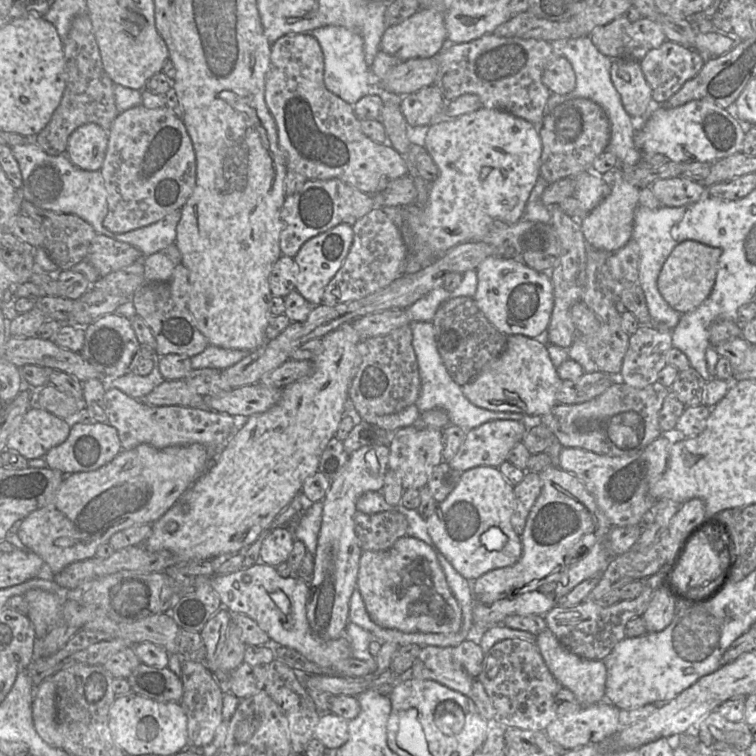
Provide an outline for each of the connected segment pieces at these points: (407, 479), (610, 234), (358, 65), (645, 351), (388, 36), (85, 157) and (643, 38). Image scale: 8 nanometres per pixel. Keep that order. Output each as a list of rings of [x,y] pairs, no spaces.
[[[409,426],[397,430],[389,445],[388,469],[394,471],[401,479],[404,490],[420,490],[427,482],[436,466],[442,461],[442,430],[418,429]]]
[[[620,166],[601,176],[611,186],[609,195],[591,212],[580,220],[585,241],[589,247],[614,253],[632,240],[635,211],[639,207],[640,190],[628,180],[628,175]]]
[[[328,25],[313,29],[310,34],[317,39],[324,56],[324,84],[345,102],[354,105],[365,95],[376,93],[376,85],[365,61],[364,41],[357,30],[344,26]]]
[[[640,326],[629,338],[619,380],[636,389],[658,382],[660,371],[668,364],[667,355],[671,348],[670,333]]]
[[[420,8],[404,21],[388,26],[380,49],[399,61],[429,58],[448,42],[443,15],[433,8]]]
[[[87,123],[70,135],[66,155],[75,166],[86,171],[100,170],[108,147],[108,131]]]
[[[625,15],[595,28],[589,35],[594,46],[611,59],[641,61],[648,51],[666,41],[660,25],[653,19],[641,17],[631,22]]]

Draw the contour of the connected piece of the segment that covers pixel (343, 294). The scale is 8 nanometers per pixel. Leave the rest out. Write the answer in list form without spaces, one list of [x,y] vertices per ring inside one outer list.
[[[381,207],[370,212],[352,226],[353,241],[342,266],[325,288],[322,303],[327,306],[351,302],[390,285],[402,275],[406,246],[398,227]]]

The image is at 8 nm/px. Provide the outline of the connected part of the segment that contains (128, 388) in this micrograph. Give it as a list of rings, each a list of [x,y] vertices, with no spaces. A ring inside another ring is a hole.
[[[154,364],[151,373],[147,376],[139,376],[135,372],[130,372],[117,378],[109,378],[106,381],[107,387],[117,388],[126,395],[141,400],[165,379],[159,371],[159,365]]]

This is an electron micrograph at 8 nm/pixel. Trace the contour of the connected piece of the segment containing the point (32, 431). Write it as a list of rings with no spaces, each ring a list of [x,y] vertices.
[[[33,406],[7,440],[7,449],[17,451],[27,460],[43,458],[69,436],[71,426],[48,411]]]

